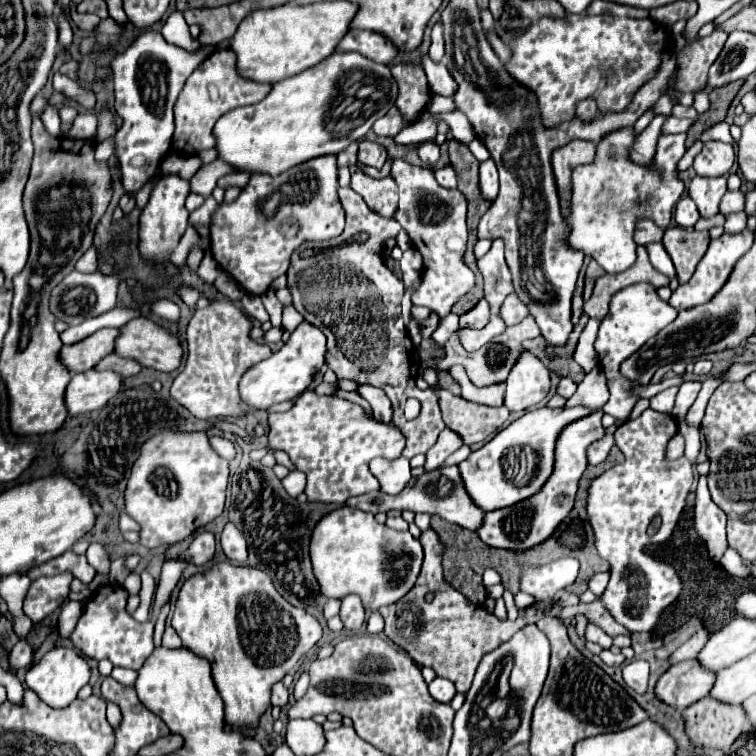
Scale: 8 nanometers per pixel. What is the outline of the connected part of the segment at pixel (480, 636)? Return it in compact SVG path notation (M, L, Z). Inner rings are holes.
M432 528L422 532L420 542L424 546L422 572L416 580L416 586L400 602L380 608L380 614L386 620L384 632L396 646L406 650L420 666L434 668L440 678L448 678L460 694L466 694L470 690L480 658L492 652L494 648L498 648L502 642L510 640L512 634L526 624L526 618L518 618L512 622L508 618L500 620L496 616L486 616L484 608L480 610L480 606L470 602L464 595L461 607L456 610L452 604L446 604L446 612L452 612L452 616L438 614L440 602L442 602L438 600L438 592L442 596L442 582L444 582L444 576L442 576L444 544L440 542L436 530ZM426 592L436 592L436 598L430 604L424 600Z

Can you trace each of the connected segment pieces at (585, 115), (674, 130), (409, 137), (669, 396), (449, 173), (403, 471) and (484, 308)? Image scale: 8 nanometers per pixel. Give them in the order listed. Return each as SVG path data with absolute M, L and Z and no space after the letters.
M584 100L584 102L580 102L580 106L578 106L578 110L576 110L576 116L580 116L584 122L592 122L592 120L596 118L596 114L598 114L598 110L596 110L594 100Z
M671 116L666 120L665 126L664 128L662 126L660 132L662 134L678 134L678 132L686 132L690 126L692 126L692 120L678 119Z
M436 114L434 118L428 120L420 120L408 128L402 128L396 136L394 142L400 146L410 146L410 144L418 144L418 142L426 142L426 140L434 140L436 138L436 126L442 120L442 114Z
M672 386L672 388L656 394L656 396L650 400L650 402L652 402L650 408L656 410L656 412L662 412L662 414L670 414L670 412L672 412L672 406L674 406L674 396L676 396L676 392L678 392L678 388Z
M446 166L446 168L438 169L434 172L436 182L444 188L456 188L456 172L454 168Z
M404 456L394 460L374 458L370 462L370 472L378 478L380 490L386 494L400 494L412 477L410 461Z
M480 300L470 312L460 316L460 324L468 324L470 328L484 328L488 324L488 318L490 318L488 302Z

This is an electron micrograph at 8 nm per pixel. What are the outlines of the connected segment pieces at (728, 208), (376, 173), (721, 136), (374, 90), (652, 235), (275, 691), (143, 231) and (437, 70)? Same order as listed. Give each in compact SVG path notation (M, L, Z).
M740 190L736 192L726 192L722 202L720 202L720 212L722 214L732 214L744 210L744 194Z
M388 158L381 169L374 169L374 167L366 166L360 162L357 163L357 167L373 178L382 179L390 173L392 162L393 160Z
M720 122L720 124L714 124L712 128L708 128L702 136L700 136L702 142L708 142L708 140L722 140L722 142L734 142L732 136L730 136L730 126L726 122Z
M336 50L328 60L320 62L318 66L276 82L272 86L272 92L262 102L226 112L214 126L218 152L224 162L236 166L240 172L266 172L270 176L278 176L284 170L298 166L300 162L324 154L338 154L348 144L358 142L368 134L376 118L380 118L380 114L386 114L390 106L394 106L396 98L398 82L392 78L390 68L386 64L376 64L358 52Z
M640 218L636 222L636 232L634 232L634 238L636 238L636 244L640 246L646 246L650 242L660 242L664 236L664 230L658 228L650 218Z
M278 682L274 688L272 688L272 706L278 706L278 708L284 708L288 704L288 690L284 688L282 682Z
M168 174L162 176L154 186L150 200L140 216L140 252L150 260L166 260L166 250L172 250L188 226L188 210L184 206L186 196L190 194L190 182L180 176Z
M422 54L422 66L424 66L424 72L428 76L428 82L434 94L440 94L440 96L456 94L456 82L450 76L444 62L434 62L428 54Z

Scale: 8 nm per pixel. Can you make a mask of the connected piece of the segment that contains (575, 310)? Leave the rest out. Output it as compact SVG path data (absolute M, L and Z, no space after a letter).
M582 276L576 284L576 292L574 292L574 298L572 298L572 324L576 324L582 316Z

